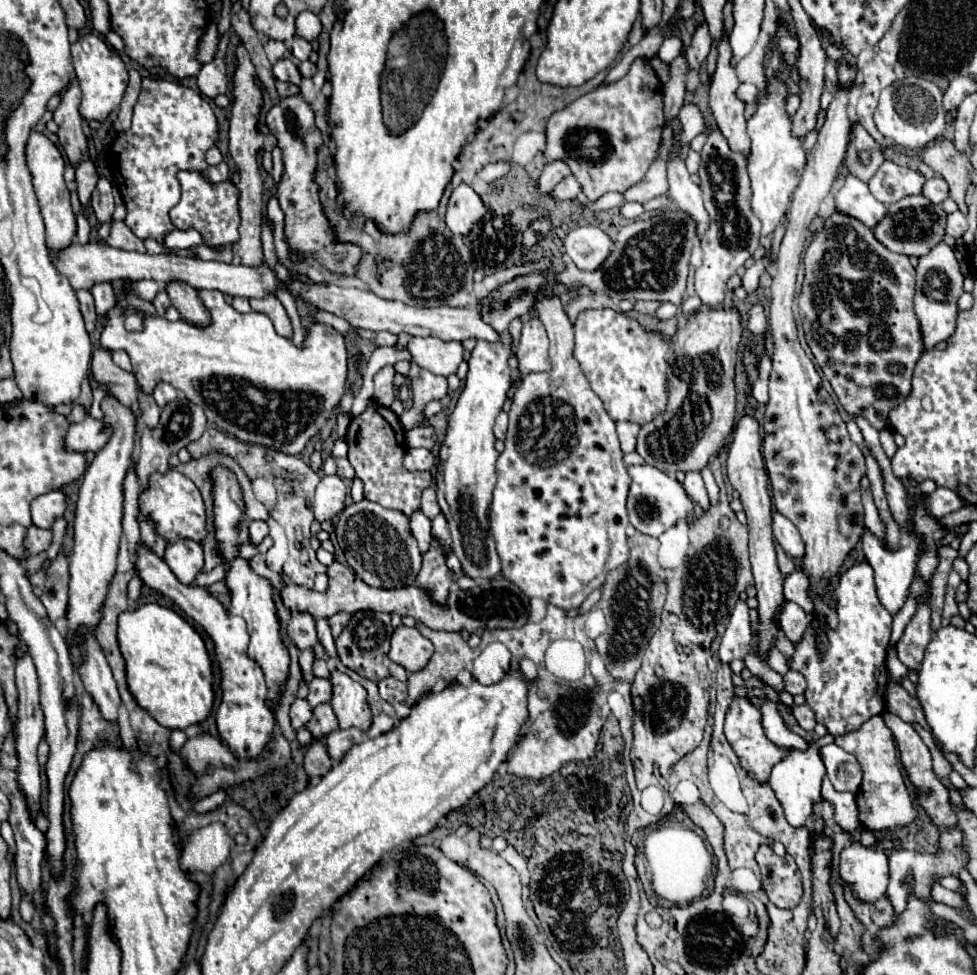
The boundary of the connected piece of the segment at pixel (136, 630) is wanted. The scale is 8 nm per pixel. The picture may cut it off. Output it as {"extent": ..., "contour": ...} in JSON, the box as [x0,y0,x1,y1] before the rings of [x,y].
{"extent":[118,603,216,729],"contour":[[[158,603],[126,611],[118,619],[118,643],[126,659],[130,693],[160,725],[186,729],[202,723],[216,699],[212,659],[202,635],[176,611]]]}

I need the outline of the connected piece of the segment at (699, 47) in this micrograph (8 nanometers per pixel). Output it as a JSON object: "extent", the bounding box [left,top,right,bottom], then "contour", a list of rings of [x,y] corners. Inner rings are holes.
{"extent":[686,23,712,69],"contour":[[[700,23],[692,35],[692,43],[686,49],[686,59],[690,69],[700,69],[702,63],[706,61],[708,53],[710,53],[710,45],[712,45],[712,37],[708,33],[708,25]]]}

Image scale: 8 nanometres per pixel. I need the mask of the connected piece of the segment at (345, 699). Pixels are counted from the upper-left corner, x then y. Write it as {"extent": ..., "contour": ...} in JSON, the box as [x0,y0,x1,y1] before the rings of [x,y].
{"extent":[330,669,370,731],"contour":[[[338,669],[330,671],[330,683],[332,683],[332,699],[330,705],[340,721],[342,729],[358,727],[362,731],[370,729],[370,707],[366,703],[366,689],[352,681],[346,673],[340,673]]]}

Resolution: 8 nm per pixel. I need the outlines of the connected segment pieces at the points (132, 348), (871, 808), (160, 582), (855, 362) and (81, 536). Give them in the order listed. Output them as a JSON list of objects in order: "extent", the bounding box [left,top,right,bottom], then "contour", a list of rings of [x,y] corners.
[{"extent":[100,291,348,453],"contour":[[[200,291],[200,299],[202,299],[202,303],[206,305],[206,309],[210,311],[210,325],[208,327],[196,327],[196,325],[190,325],[188,321],[176,321],[176,323],[170,323],[170,321],[166,321],[164,317],[158,317],[158,315],[148,315],[148,313],[142,313],[142,311],[138,311],[140,315],[142,315],[142,319],[144,319],[144,323],[142,323],[142,329],[140,331],[126,331],[126,327],[124,327],[124,317],[128,315],[128,313],[134,313],[132,309],[122,309],[120,305],[114,305],[114,309],[110,309],[106,315],[104,315],[104,327],[102,327],[102,337],[100,337],[100,343],[102,343],[102,347],[104,349],[108,349],[108,351],[118,351],[118,349],[122,349],[122,351],[126,351],[128,355],[130,355],[130,361],[132,361],[132,367],[134,367],[134,373],[136,373],[136,379],[138,379],[138,383],[140,383],[140,387],[146,391],[146,393],[152,393],[152,389],[156,387],[156,383],[158,381],[168,381],[170,385],[174,385],[176,389],[180,389],[190,401],[196,401],[196,405],[200,405],[204,411],[206,411],[206,417],[208,419],[214,419],[216,421],[216,425],[218,425],[218,429],[222,429],[224,433],[228,433],[228,435],[234,435],[234,437],[238,437],[240,441],[248,441],[248,443],[258,443],[258,445],[264,445],[264,447],[270,447],[270,449],[280,449],[280,451],[284,451],[284,453],[302,453],[304,451],[304,447],[306,447],[306,443],[322,429],[322,425],[328,421],[328,417],[330,417],[330,413],[332,413],[332,409],[340,403],[340,399],[342,399],[342,395],[344,395],[344,391],[346,391],[346,377],[348,377],[348,351],[346,351],[346,343],[344,343],[344,337],[342,337],[342,333],[338,333],[334,327],[328,327],[328,325],[322,325],[322,323],[314,323],[312,327],[310,327],[310,331],[308,331],[308,335],[306,335],[306,341],[304,341],[304,349],[298,349],[292,341],[288,341],[288,339],[284,339],[284,337],[280,337],[276,331],[274,331],[274,327],[272,327],[272,321],[268,319],[268,317],[264,317],[264,313],[238,313],[234,307],[230,307],[226,301],[224,301],[224,295],[222,293],[216,293],[216,291]]]},{"extent":[836,715,916,831],"contour":[[[882,715],[868,719],[858,731],[836,737],[836,745],[852,753],[858,759],[864,773],[860,791],[856,793],[856,803],[860,809],[860,825],[872,831],[890,831],[894,827],[912,823],[916,817],[916,811],[902,779],[898,749],[896,749],[892,731],[884,725]]]},{"extent":[136,543,276,757],"contour":[[[140,543],[138,549],[138,559],[136,559],[136,575],[154,591],[160,591],[162,595],[170,597],[184,613],[188,613],[198,625],[204,627],[204,631],[210,635],[216,647],[216,659],[222,669],[222,699],[216,709],[216,725],[220,731],[222,741],[238,755],[238,757],[260,757],[264,753],[264,745],[270,741],[270,735],[274,733],[276,725],[276,715],[266,707],[266,681],[262,669],[252,661],[246,651],[248,651],[248,629],[246,621],[242,617],[232,617],[228,615],[228,609],[216,601],[206,587],[190,587],[180,583],[170,567],[160,559],[152,549],[144,547]]]},{"extent":[800,213,924,431],"contour":[[[834,213],[832,217],[826,219],[826,225],[820,233],[814,235],[814,239],[810,241],[808,249],[804,251],[804,285],[802,285],[802,295],[800,295],[800,321],[804,327],[804,335],[806,335],[806,343],[812,351],[812,355],[816,357],[816,363],[820,365],[822,373],[826,375],[826,379],[830,381],[840,405],[854,417],[864,417],[876,431],[886,429],[888,425],[888,413],[890,409],[894,409],[896,405],[900,405],[902,401],[906,401],[906,397],[912,391],[912,373],[914,367],[920,359],[920,355],[924,353],[924,341],[922,341],[922,331],[920,331],[920,323],[918,317],[914,313],[914,293],[916,293],[916,271],[910,265],[910,259],[898,253],[892,253],[888,249],[884,249],[884,245],[880,245],[880,241],[876,241],[876,237],[872,237],[872,229],[866,225],[860,225],[860,221],[852,219],[852,217],[844,217],[842,213]]]},{"extent":[68,395,136,641],"contour":[[[106,395],[102,405],[104,425],[112,429],[108,443],[96,453],[84,473],[80,485],[76,519],[74,519],[74,551],[70,555],[70,601],[68,601],[68,637],[80,641],[76,625],[94,627],[100,621],[100,609],[108,593],[110,579],[116,573],[116,555],[122,535],[122,503],[124,503],[124,477],[134,461],[136,443],[136,415],[130,407],[122,405],[114,395]]]}]

